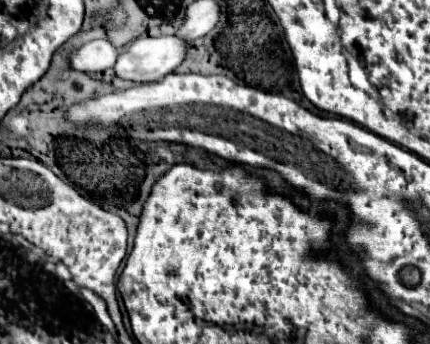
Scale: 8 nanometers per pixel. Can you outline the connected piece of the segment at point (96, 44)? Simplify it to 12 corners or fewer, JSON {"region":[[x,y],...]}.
{"region":[[92,40],[72,54],[78,72],[112,68],[118,50],[108,40]]}

